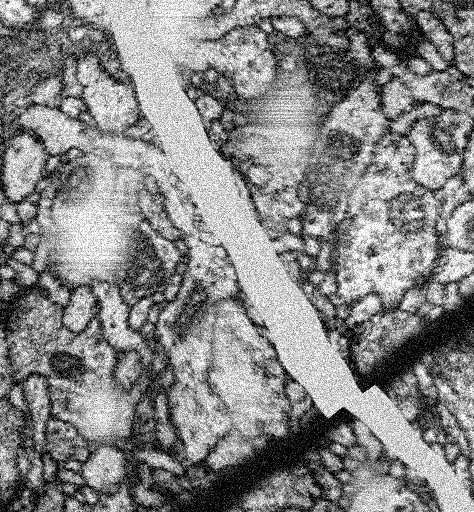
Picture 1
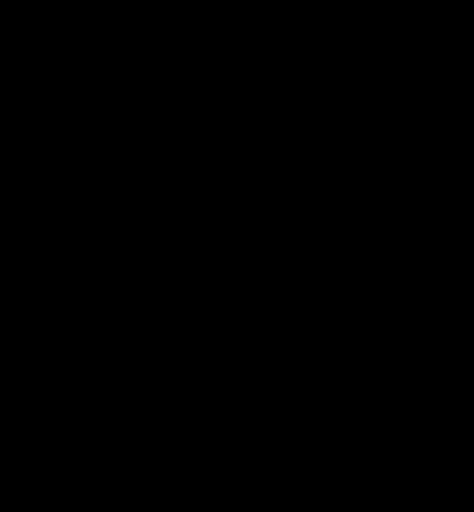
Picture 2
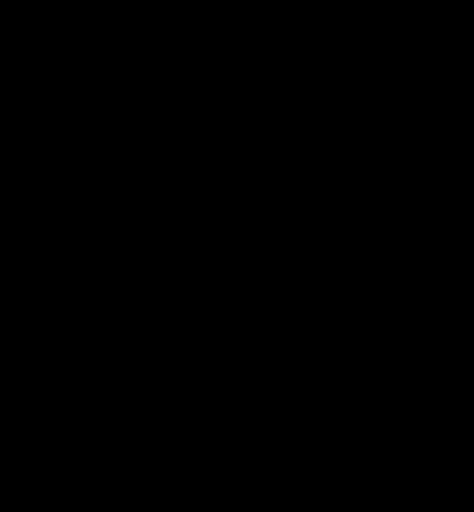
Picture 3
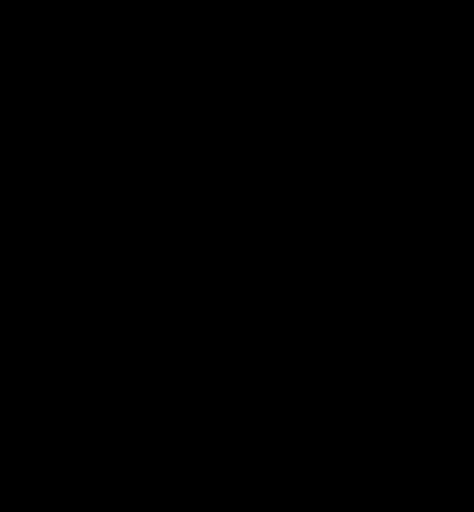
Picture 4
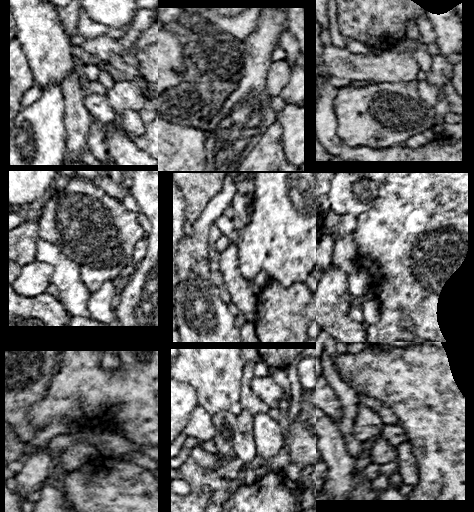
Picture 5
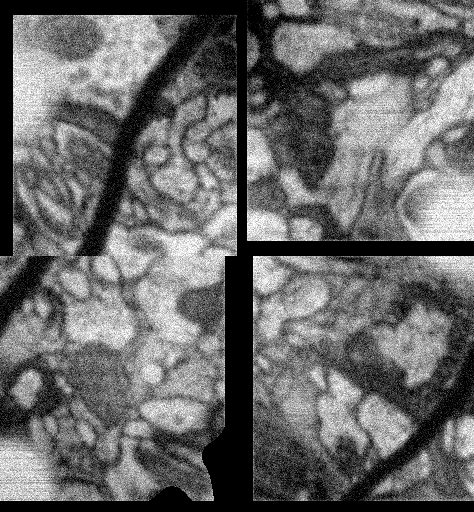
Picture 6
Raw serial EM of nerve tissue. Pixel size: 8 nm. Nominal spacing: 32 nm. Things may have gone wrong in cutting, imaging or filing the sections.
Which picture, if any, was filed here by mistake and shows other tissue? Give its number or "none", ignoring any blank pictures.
6

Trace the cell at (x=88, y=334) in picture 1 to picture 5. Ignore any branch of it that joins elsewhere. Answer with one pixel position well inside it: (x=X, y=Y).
(x=11, y=363)

